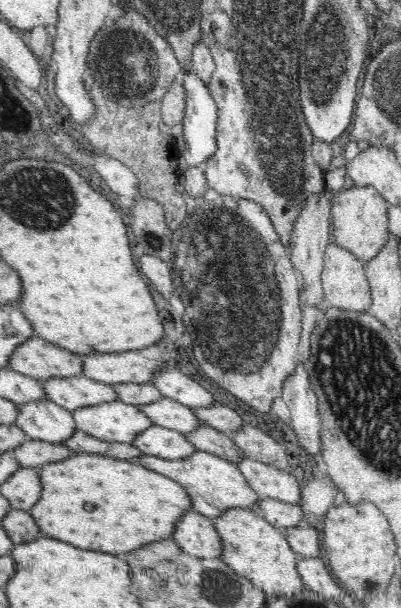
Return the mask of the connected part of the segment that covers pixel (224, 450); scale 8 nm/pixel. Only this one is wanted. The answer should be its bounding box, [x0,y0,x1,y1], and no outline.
[184,425,244,464]

